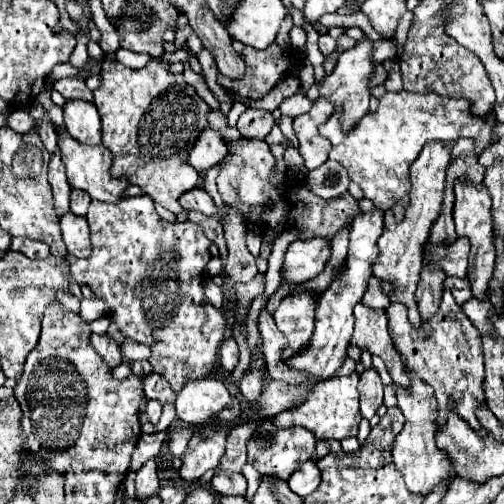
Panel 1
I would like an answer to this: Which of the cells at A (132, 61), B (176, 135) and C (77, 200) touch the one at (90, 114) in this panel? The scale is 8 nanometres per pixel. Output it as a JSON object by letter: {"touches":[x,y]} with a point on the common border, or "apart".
{"A":"apart","B":{"touches":[100,121]},"C":"apart"}

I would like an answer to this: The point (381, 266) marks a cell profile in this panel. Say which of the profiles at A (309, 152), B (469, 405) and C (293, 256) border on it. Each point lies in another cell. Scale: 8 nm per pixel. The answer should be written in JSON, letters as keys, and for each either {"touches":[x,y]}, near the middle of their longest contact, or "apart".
{"A":"apart","B":{"touches":[407,313]},"C":"apart"}

